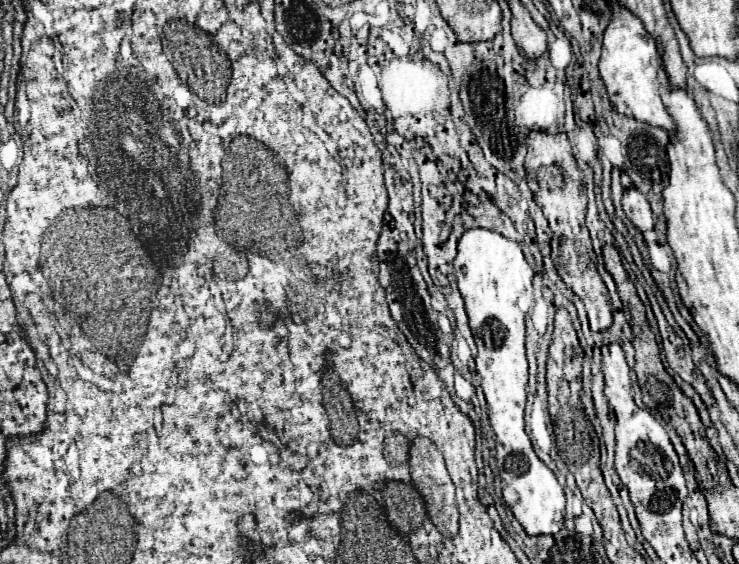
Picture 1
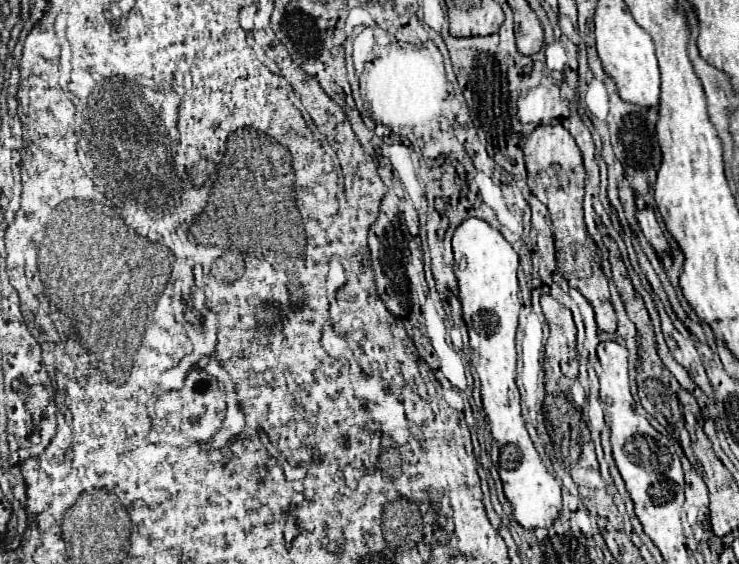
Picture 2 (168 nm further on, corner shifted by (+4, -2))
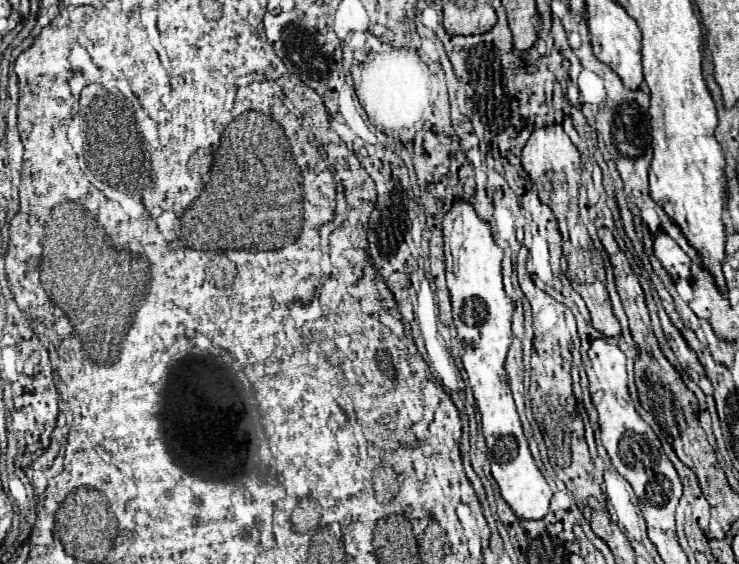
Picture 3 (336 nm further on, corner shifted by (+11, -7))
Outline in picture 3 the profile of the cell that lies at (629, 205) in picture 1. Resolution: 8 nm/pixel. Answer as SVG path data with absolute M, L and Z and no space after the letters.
M657 233L653 237L653 253L661 261L661 265L665 267L665 271L669 275L679 275L683 279L691 277L691 271L689 271L691 259L665 233Z

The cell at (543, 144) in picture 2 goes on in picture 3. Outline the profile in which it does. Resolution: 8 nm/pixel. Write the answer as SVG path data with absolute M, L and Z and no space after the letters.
M551 125L543 129L535 129L529 137L529 141L523 147L523 157L521 157L523 169L531 177L533 187L539 193L539 199L551 207L553 215L557 217L557 227L561 233L561 247L563 247L563 261L567 261L565 267L565 277L571 281L573 289L583 297L587 303L587 309L591 313L591 323L593 327L603 333L605 337L615 337L621 333L619 321L613 315L609 293L605 289L605 273L595 271L593 261L591 261L591 237L585 231L585 225L579 219L579 209L577 209L577 193L581 185L581 157L577 147L571 143L567 133L563 131L561 125Z

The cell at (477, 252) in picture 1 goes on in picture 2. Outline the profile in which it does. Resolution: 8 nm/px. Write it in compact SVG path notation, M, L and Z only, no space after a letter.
M466 218L458 224L454 236L452 236L452 248L454 248L454 274L458 278L460 286L460 302L462 302L462 316L468 326L468 336L470 336L470 356L472 356L472 366L478 372L480 384L482 384L482 402L484 402L484 412L488 416L488 424L492 428L492 438L498 444L500 452L494 454L494 466L502 478L504 484L504 494L508 502L514 506L514 518L522 528L550 528L554 520L560 516L562 510L562 496L560 496L560 486L554 480L554 476L546 470L540 454L536 452L528 430L524 426L524 418L520 412L520 392L516 388L516 328L518 328L518 254L514 248L506 242L506 238L492 228L488 222L480 218Z

